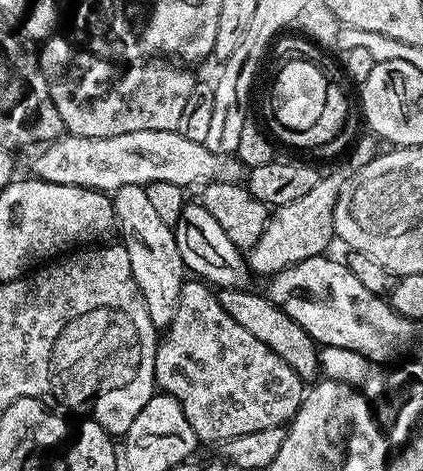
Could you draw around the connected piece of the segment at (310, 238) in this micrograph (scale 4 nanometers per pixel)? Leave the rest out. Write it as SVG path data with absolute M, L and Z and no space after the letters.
M322 174L315 189L303 193L299 201L291 201L287 205L276 208L270 214L269 223L265 226L263 237L255 241L255 245L248 248L247 262L250 272L254 276L278 275L283 269L291 265L299 265L299 261L307 261L316 255L324 255L330 249L329 242L334 242L333 209L339 193L343 189L346 176Z

